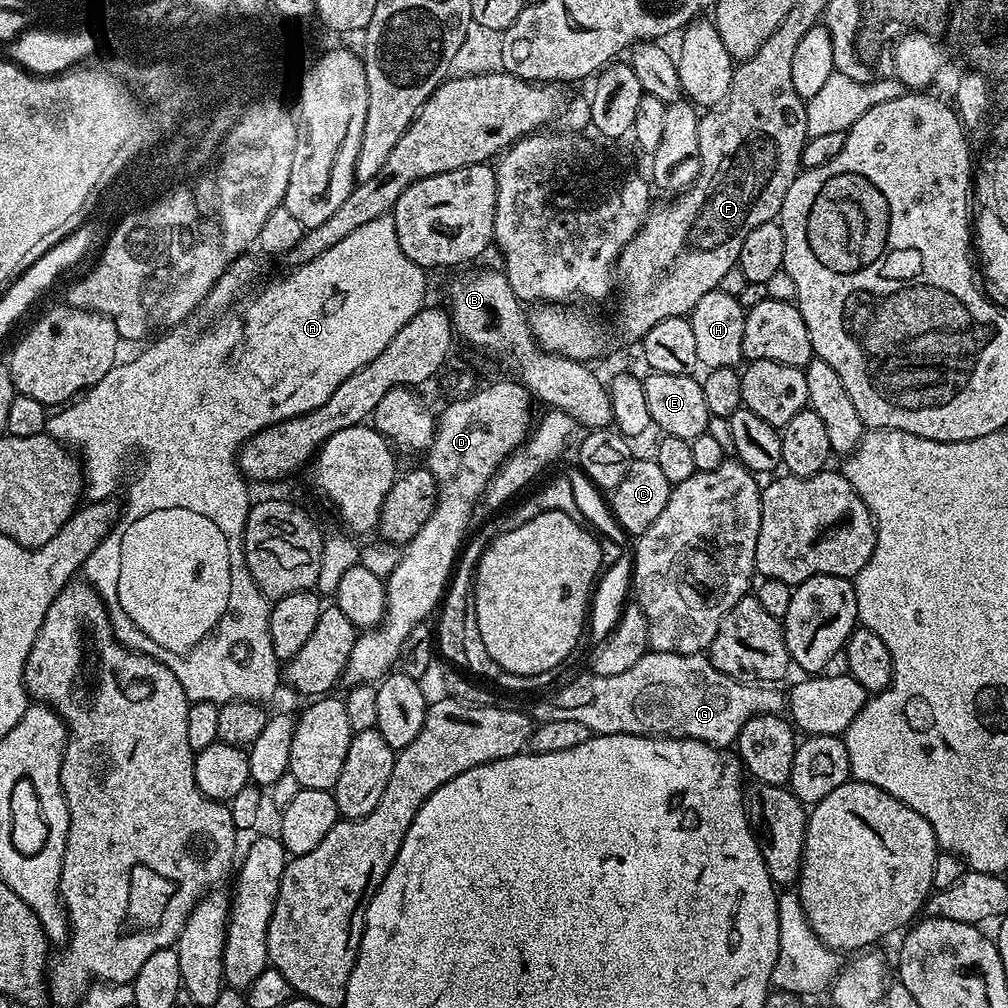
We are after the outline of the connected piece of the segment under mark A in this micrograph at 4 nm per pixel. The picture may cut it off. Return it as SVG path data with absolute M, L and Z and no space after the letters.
M391 215L379 216L372 222L366 222L366 226L358 226L358 230L346 234L342 242L330 246L326 254L298 265L287 273L289 276L266 285L253 300L245 302L241 312L231 312L232 299L235 298L236 291L246 287L256 272L256 264L250 257L248 254L237 256L228 265L228 271L222 273L214 287L209 290L202 305L205 318L212 320L208 328L199 332L196 328L188 328L189 326L173 327L168 330L172 332L166 333L161 340L154 341L145 352L138 353L133 360L128 360L125 364L124 361L117 362L106 374L106 378L99 380L93 388L87 389L83 395L73 399L67 406L53 411L46 425L47 435L53 436L65 446L71 446L78 453L82 461L84 486L89 501L115 497L117 495L115 492L119 488L132 484L128 488L128 505L126 503L123 505L116 525L109 530L107 538L96 547L94 554L90 554L82 569L83 579L96 589L96 593L103 598L108 608L108 617L112 629L116 631L116 639L133 650L145 652L146 655L155 656L157 660L162 661L174 674L174 678L182 682L182 690L189 701L207 702L217 706L229 704L232 700L265 702L264 700L270 699L275 694L276 687L282 684L281 661L277 660L271 644L262 642L262 620L261 617L260 620L256 617L260 612L262 597L244 561L244 527L250 507L250 499L248 500L250 484L238 463L242 445L263 428L269 428L272 424L281 424L283 420L295 416L305 416L306 413L327 402L330 394L334 394L334 390L338 390L338 386L346 382L350 374L354 374L362 366L378 358L378 354L382 354L382 350L390 346L390 338L394 338L394 334L398 334L398 330L402 330L402 326L406 326L406 322L410 322L410 318L414 318L414 314L418 314L420 309L425 307L424 291L428 288L427 282L424 281L425 269L410 262L410 258L402 254L402 246L398 246L396 224L392 221Z

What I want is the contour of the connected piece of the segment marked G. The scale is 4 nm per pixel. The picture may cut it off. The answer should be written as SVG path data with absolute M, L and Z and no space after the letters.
M648 651L642 658L638 658L638 662L634 662L634 666L630 666L630 670L625 670L623 674L610 674L609 676L593 676L591 674L585 674L585 676L576 676L573 678L569 684L564 684L561 686L557 692L552 692L549 696L544 696L541 698L540 701L537 702L533 708L530 708L530 715L533 721L536 722L543 722L546 720L553 720L554 722L582 722L582 726L586 726L587 728L592 731L594 734L599 734L605 736L606 734L634 734L635 736L670 736L673 740L701 740L702 742L706 742L707 744L714 745L715 748L724 750L727 749L729 746L735 745L736 739L738 738L738 734L742 730L742 726L746 726L746 722L750 722L750 718L754 718L755 716L761 716L762 714L766 714L769 712L770 714L774 714L775 716L781 715L785 711L786 708L786 696L785 693L782 691L779 692L779 687L773 686L771 683L768 682L741 682L733 678L733 676L727 676L726 674L722 674L715 666L712 665L711 659L707 655L704 654L682 654L681 652L654 652Z

